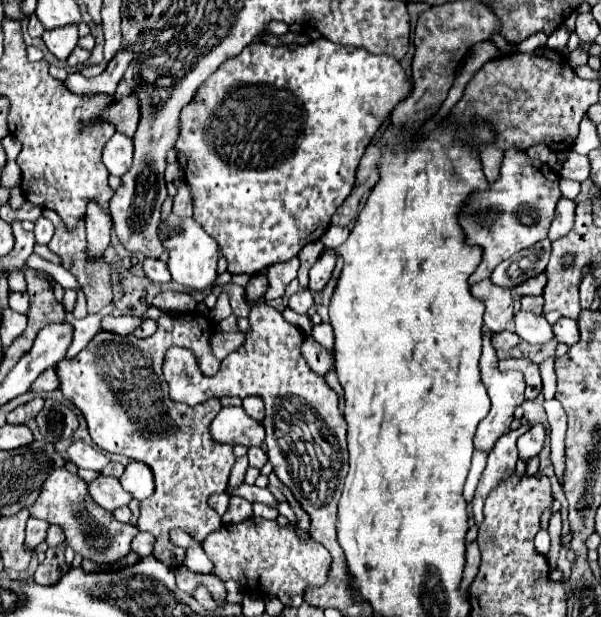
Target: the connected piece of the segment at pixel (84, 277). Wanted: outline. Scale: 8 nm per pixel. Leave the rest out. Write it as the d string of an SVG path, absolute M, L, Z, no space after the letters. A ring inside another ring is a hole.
M44 209L42 213L46 219L50 219L54 223L54 237L52 241L48 243L48 247L54 251L62 260L63 267L69 268L71 273L79 281L82 291L85 294L87 301L87 310L91 310L91 313L98 313L101 309L110 305L112 301L112 289L110 289L110 267L104 263L104 261L90 261L88 255L86 255L86 233L84 233L84 221L78 223L78 227L74 231L66 231L62 219L54 213L54 211L48 211Z

